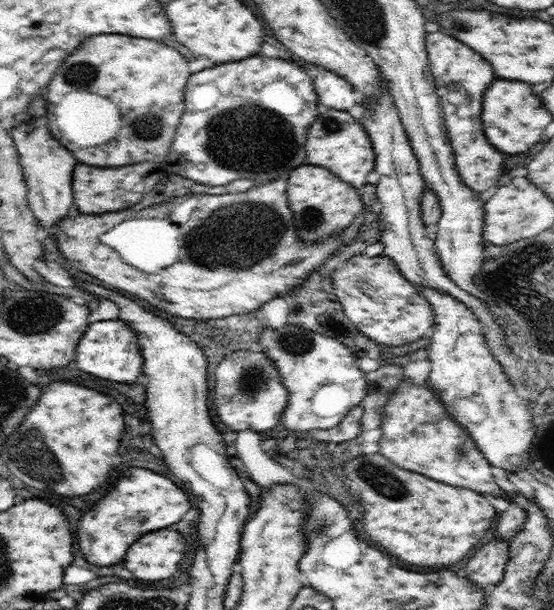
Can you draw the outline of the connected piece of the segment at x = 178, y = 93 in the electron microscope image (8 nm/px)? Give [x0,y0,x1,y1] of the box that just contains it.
[43,33,192,167]

